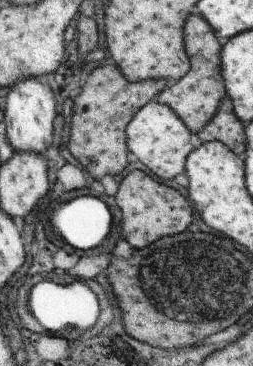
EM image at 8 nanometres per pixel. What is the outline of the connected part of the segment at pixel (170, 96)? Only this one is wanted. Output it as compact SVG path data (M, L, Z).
M189 16L183 28L184 51L190 62L190 69L181 78L169 82L155 99L167 105L181 119L181 122L195 134L211 120L218 104L226 96L224 80L220 73L220 48L222 41L217 39L210 24L201 16Z

